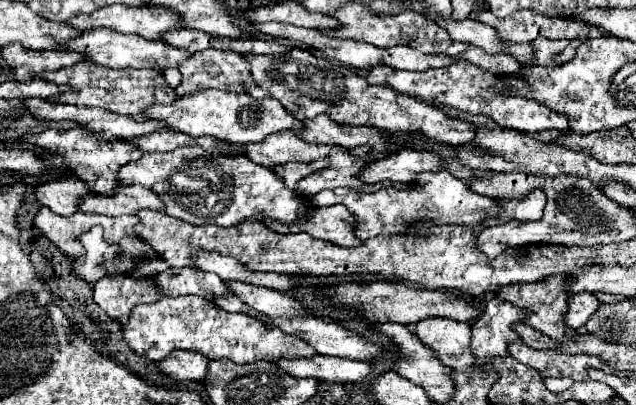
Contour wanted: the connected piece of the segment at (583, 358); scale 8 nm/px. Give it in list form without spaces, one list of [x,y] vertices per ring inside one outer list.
[[[522,341],[510,345],[510,355],[540,371],[542,377],[570,377],[574,381],[588,381],[586,367],[600,367],[604,371],[614,371],[606,363],[590,355],[568,355],[558,351],[536,351]]]

